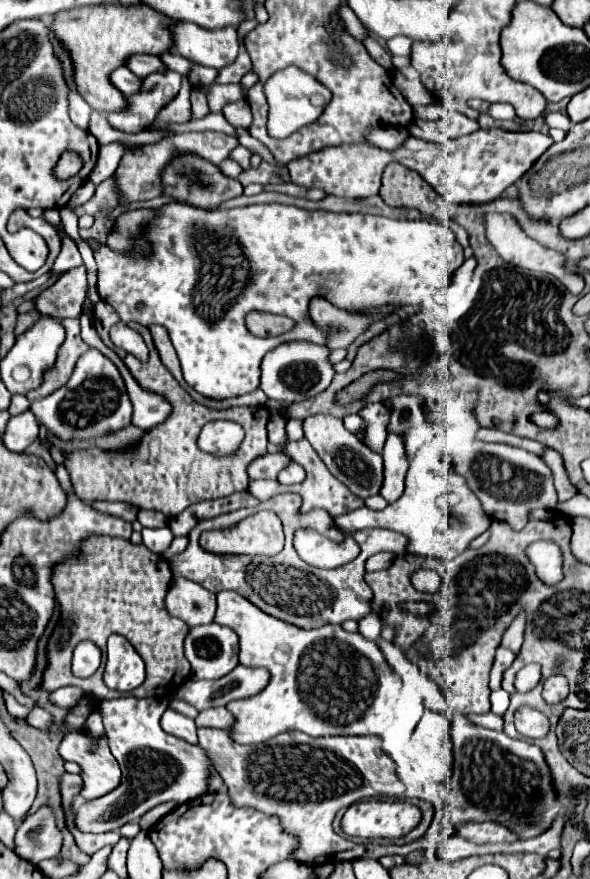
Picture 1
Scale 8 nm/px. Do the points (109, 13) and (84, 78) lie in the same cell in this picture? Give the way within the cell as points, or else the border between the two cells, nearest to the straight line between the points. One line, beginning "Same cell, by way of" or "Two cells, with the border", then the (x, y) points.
Same cell, by way of (103, 47)

